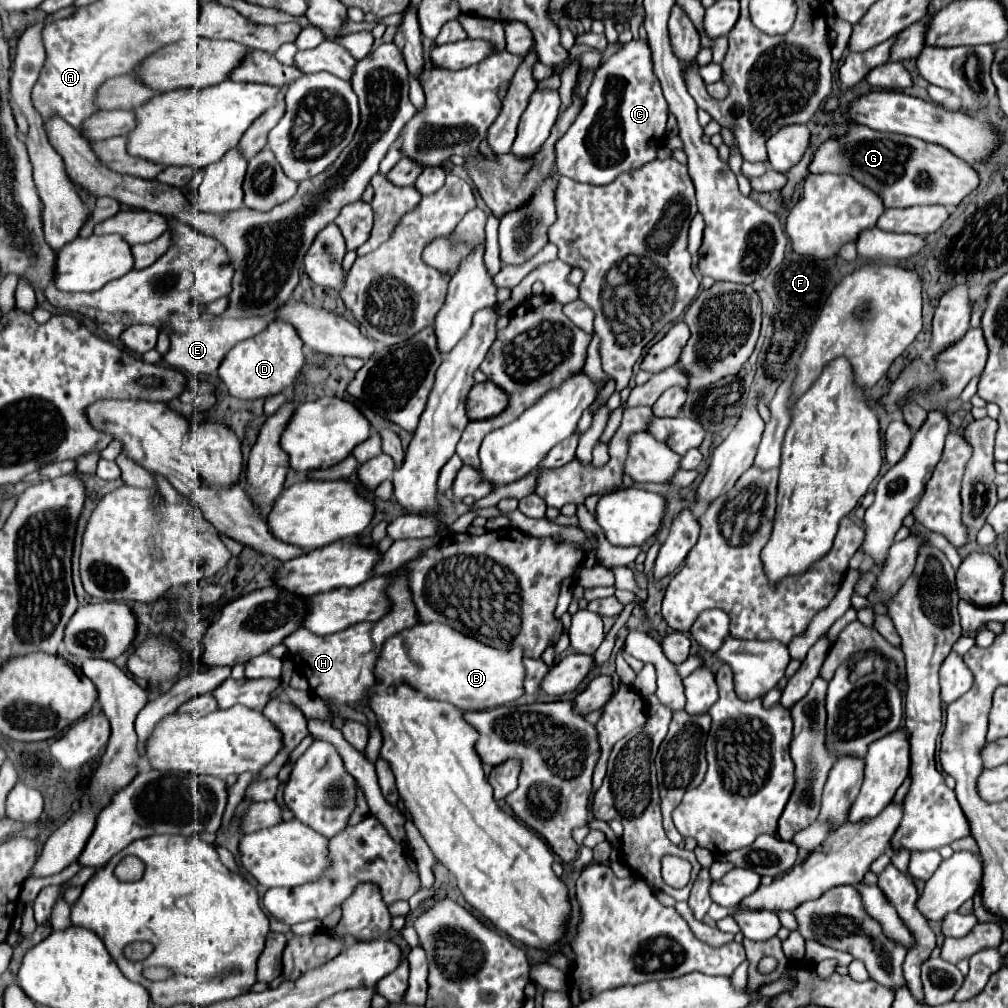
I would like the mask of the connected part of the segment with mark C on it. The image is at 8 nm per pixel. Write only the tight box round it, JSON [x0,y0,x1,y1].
[556,40,668,186]

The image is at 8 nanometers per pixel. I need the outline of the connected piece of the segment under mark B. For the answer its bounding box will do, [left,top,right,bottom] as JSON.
[374,624,524,712]

